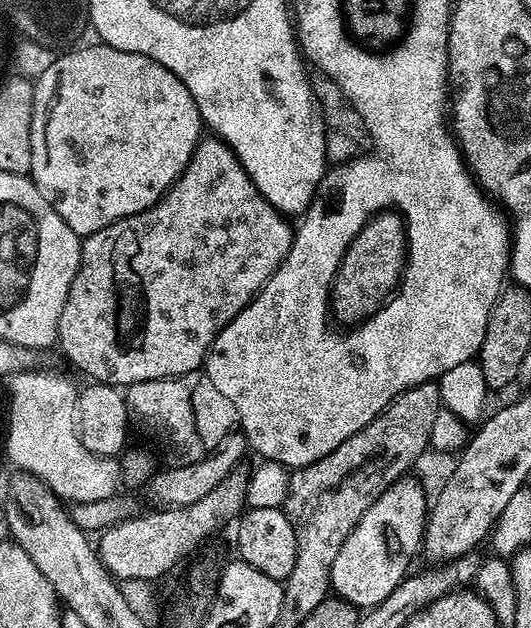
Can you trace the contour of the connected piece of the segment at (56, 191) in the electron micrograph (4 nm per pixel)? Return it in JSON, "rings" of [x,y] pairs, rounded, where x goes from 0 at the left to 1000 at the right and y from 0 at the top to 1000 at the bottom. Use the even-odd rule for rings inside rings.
{"rings":[[[194,68],[179,70],[166,72],[160,78],[137,76],[137,84],[121,84],[115,91],[100,89],[90,99],[87,113],[66,124],[60,145],[60,194],[56,196],[60,274],[56,280],[72,304],[79,304],[79,317],[87,317],[87,323],[94,323],[94,330],[102,330],[109,342],[117,342],[117,355],[124,355],[124,361],[132,361],[132,368],[139,368],[153,381],[207,361],[218,352],[237,349],[245,342],[260,342],[290,330],[290,323],[303,320],[316,299],[343,279],[343,272],[365,247],[369,229],[380,223],[377,178],[358,145],[350,145],[350,132],[343,132],[335,119],[328,119],[318,110],[305,107],[305,100],[275,88],[222,81]]]}

